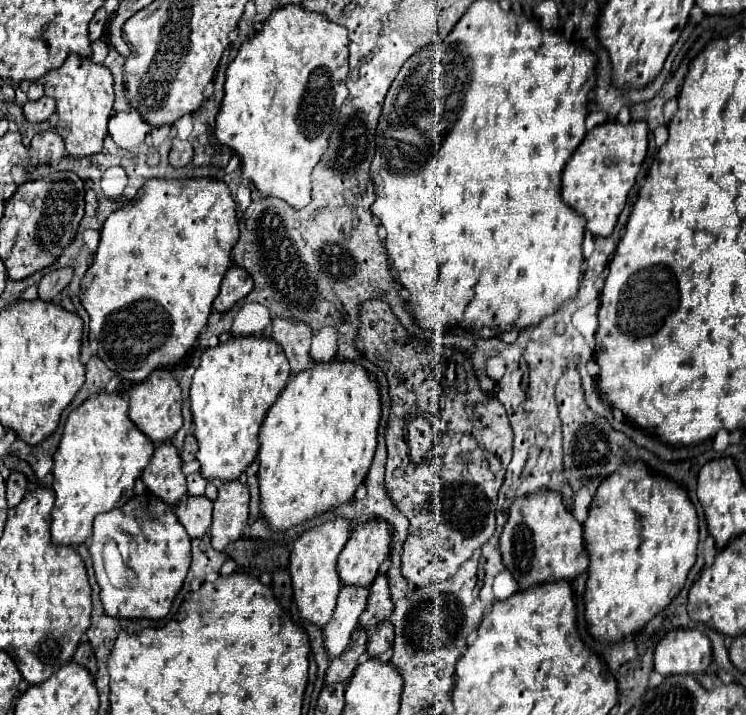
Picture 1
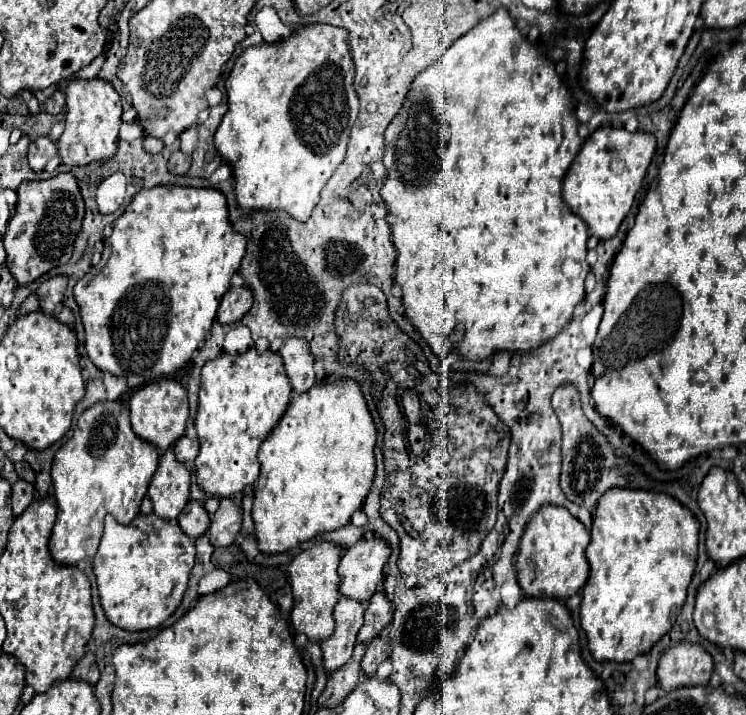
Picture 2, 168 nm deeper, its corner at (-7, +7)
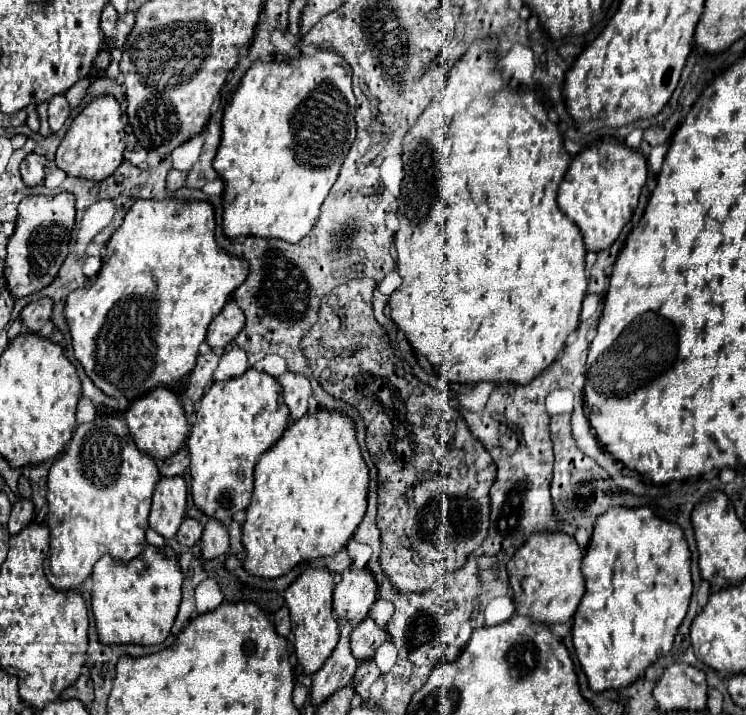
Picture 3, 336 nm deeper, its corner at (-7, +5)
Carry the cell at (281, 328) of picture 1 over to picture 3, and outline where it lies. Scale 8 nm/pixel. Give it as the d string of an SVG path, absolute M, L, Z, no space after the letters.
M284 371L278 381L284 389L284 403L288 405L292 419L300 419L308 411L308 399L312 395L310 379L294 371Z

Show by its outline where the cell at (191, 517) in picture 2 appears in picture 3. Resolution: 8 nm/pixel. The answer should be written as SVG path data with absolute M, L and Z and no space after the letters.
M186 517L186 519L182 521L182 527L180 527L176 539L178 539L182 545L192 547L192 545L196 545L196 543L200 541L200 537L202 537L202 529L204 529L204 527L202 527L196 519Z

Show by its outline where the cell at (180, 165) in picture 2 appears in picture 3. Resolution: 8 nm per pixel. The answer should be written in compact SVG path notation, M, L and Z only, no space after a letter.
M172 169L170 173L168 173L168 179L166 179L166 187L170 189L170 191L176 191L176 189L180 189L182 185L184 185L184 181L186 181L186 171L176 171L176 169Z

